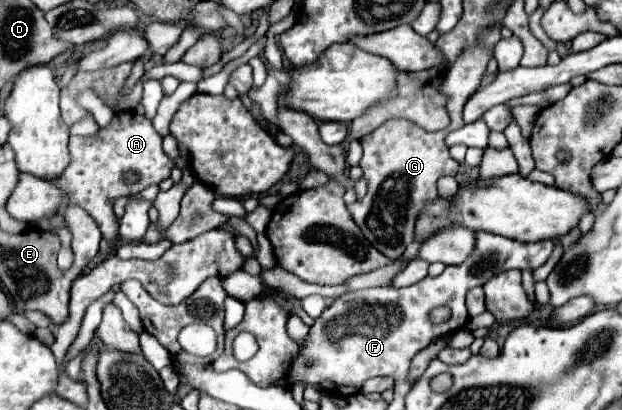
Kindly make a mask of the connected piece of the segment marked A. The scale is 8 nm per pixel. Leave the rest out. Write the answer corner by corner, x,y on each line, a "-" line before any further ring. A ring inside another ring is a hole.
134,110
114,114
112,122
100,128
94,136
70,136
70,166
54,182
68,192
72,204
84,208
98,224
106,240
118,238
118,220
112,204
118,196
138,194
152,184
160,184
170,176
174,162
162,150
162,136
154,130
152,122
-
134,172
138,182
126,182
126,174

